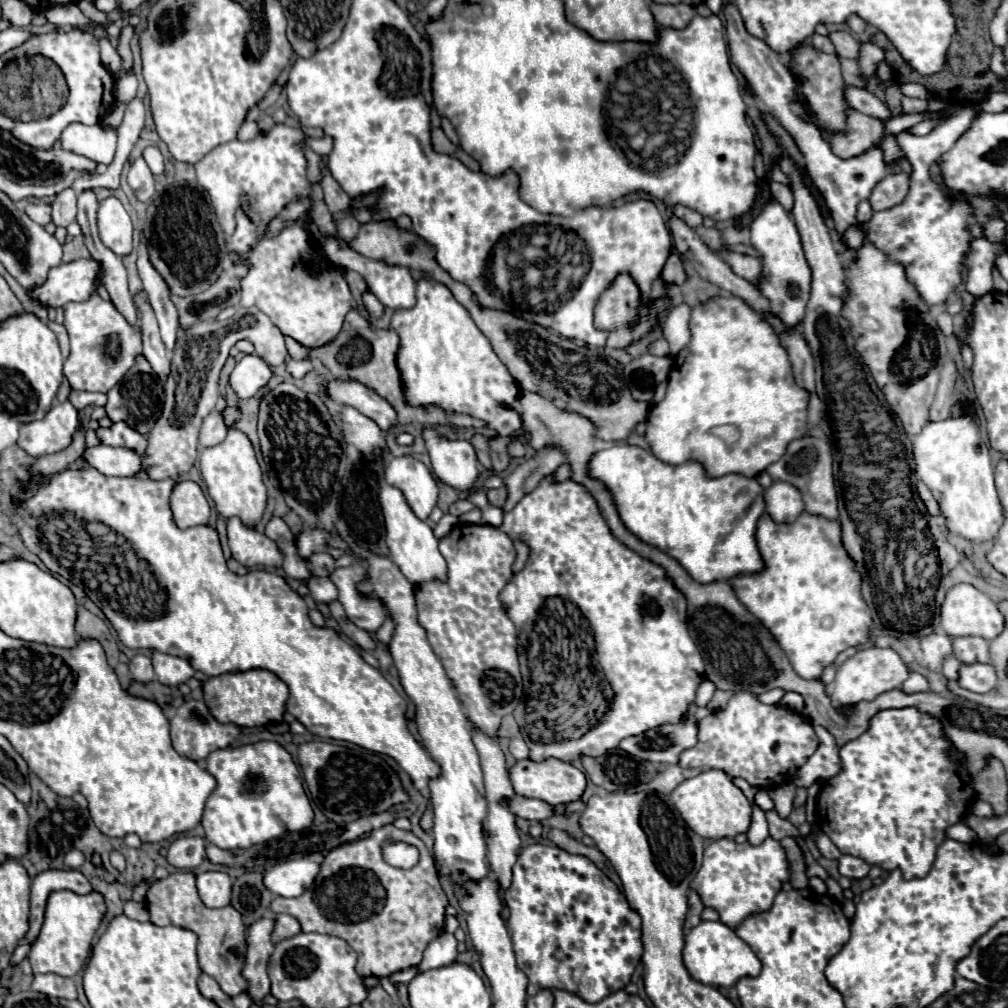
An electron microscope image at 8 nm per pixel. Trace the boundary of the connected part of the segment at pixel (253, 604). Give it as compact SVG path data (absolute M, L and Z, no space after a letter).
M88 466L88 468L78 468L78 470L62 470L54 476L50 476L48 484L40 484L38 492L28 498L26 502L20 502L18 498L14 498L14 510L16 516L20 518L20 528L18 534L24 542L24 546L34 552L44 566L50 572L60 574L62 578L70 578L70 582L74 582L80 588L88 588L86 594L90 596L90 600L106 614L106 618L110 620L110 624L114 626L114 630L118 632L118 638L134 650L158 650L158 652L166 652L166 654L174 654L180 658L186 658L192 668L208 674L208 676L220 676L226 672L244 672L244 670L252 670L252 668L266 668L274 674L278 674L290 688L290 698L286 704L286 710L296 716L298 722L302 722L306 726L308 732L312 732L314 736L320 738L332 738L332 740L346 740L346 742L354 742L366 750L372 752L380 752L386 756L392 756L414 780L414 786L422 792L422 796L430 796L428 792L428 780L436 778L440 774L440 766L428 756L428 752L414 740L414 736L408 732L406 726L406 700L392 688L392 684L382 676L382 672L378 668L372 668L370 664L366 664L360 654L346 642L342 640L334 630L330 628L316 628L312 626L310 618L308 618L308 608L304 604L304 600L286 584L284 578L262 570L262 576L236 576L228 570L226 566L226 558L222 554L222 546L218 540L218 534L212 526L194 526L194 528L186 528L180 530L172 518L172 510L170 510L170 494L174 490L176 482L172 478L168 480L150 480L148 476L132 476L132 478L110 478L100 474L96 468Z

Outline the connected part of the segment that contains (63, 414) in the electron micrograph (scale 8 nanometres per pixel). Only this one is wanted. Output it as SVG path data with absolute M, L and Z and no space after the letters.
M70 402L56 404L44 420L20 426L18 446L30 456L48 456L70 446L78 430L78 410Z

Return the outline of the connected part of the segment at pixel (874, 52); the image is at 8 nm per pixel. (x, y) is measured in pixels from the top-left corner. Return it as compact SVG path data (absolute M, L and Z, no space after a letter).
M872 42L862 44L858 64L860 64L862 72L864 72L864 78L870 78L870 76L876 74L876 68L878 68L878 64L880 64L882 60L884 60L884 50L882 50L882 48L878 48L878 46L872 44Z

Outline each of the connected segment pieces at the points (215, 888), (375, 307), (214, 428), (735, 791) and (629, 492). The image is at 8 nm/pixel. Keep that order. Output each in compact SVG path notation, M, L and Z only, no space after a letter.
M202 872L196 876L198 894L210 908L222 908L230 904L232 880L226 872Z
M366 292L366 294L364 294L364 304L366 304L368 312L370 312L370 320L376 320L376 318L380 318L380 316L382 316L384 306L382 306L382 304L376 300L376 296L372 296L370 292Z
M214 410L204 422L202 422L202 430L200 430L200 444L202 446L216 446L224 440L228 432L228 426L224 424L222 412Z
M704 770L698 776L684 780L672 792L672 800L684 822L702 838L734 838L746 832L750 826L752 804L742 794L742 790L734 786L732 778L724 770Z
M626 444L600 450L592 458L592 476L600 476L616 496L624 526L646 544L658 546L676 558L696 582L710 584L764 570L756 544L756 522L764 512L764 490L754 478L742 474L710 478L700 462L670 466L652 452Z

